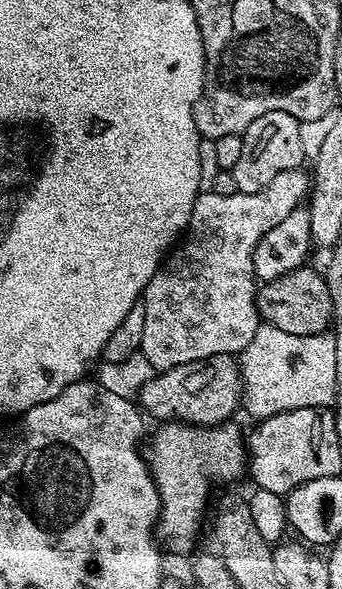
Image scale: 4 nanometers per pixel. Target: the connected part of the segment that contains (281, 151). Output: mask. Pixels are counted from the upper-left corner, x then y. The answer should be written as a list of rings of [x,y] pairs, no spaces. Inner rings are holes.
[[[266,112],[258,116],[243,132],[244,143],[242,144],[242,157],[238,159],[238,164],[230,171],[230,178],[237,191],[242,194],[253,194],[274,176],[282,172],[301,169],[305,165],[306,159],[302,150],[301,133],[299,131],[300,121],[286,112]]]

